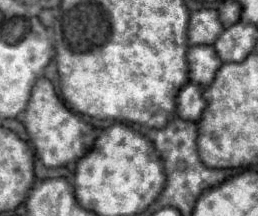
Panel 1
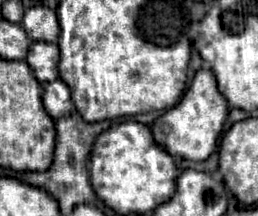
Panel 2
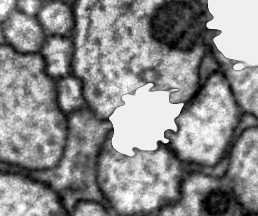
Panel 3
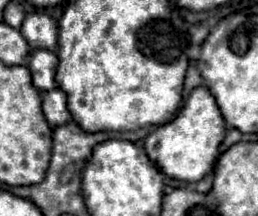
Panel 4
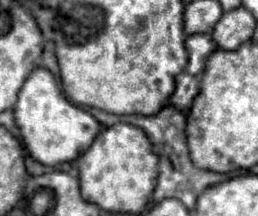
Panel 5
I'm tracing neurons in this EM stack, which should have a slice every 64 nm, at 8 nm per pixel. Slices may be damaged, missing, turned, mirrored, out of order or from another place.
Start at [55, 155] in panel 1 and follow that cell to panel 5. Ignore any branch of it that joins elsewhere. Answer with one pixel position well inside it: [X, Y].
[54, 131]

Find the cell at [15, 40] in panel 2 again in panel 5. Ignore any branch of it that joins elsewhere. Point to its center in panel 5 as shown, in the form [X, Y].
[232, 29]

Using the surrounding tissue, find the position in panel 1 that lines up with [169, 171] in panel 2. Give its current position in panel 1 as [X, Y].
[82, 178]

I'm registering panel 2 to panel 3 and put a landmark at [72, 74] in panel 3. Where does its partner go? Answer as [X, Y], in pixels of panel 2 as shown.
[59, 79]

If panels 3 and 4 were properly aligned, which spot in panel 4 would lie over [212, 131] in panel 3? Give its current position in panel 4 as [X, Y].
[197, 146]

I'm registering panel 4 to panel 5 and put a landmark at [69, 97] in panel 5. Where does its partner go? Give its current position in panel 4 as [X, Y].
[172, 114]

